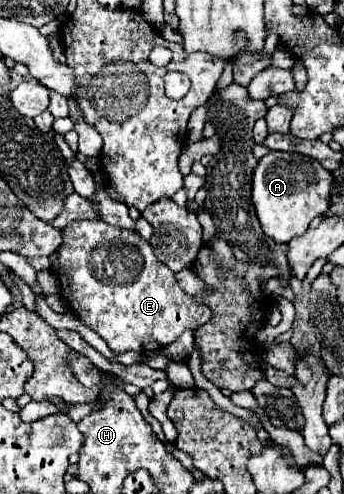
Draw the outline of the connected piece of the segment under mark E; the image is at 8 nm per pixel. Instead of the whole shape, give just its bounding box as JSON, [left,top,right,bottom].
[50,219,212,355]

